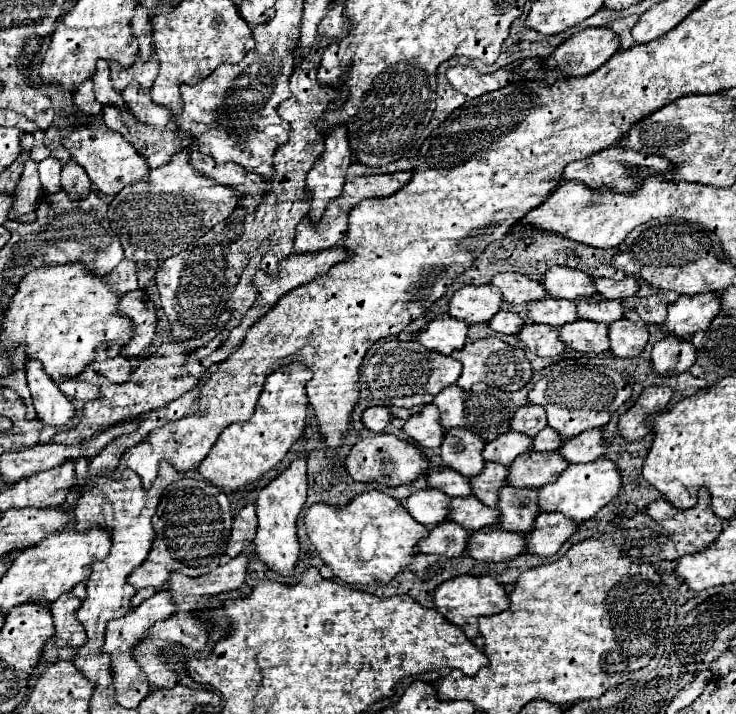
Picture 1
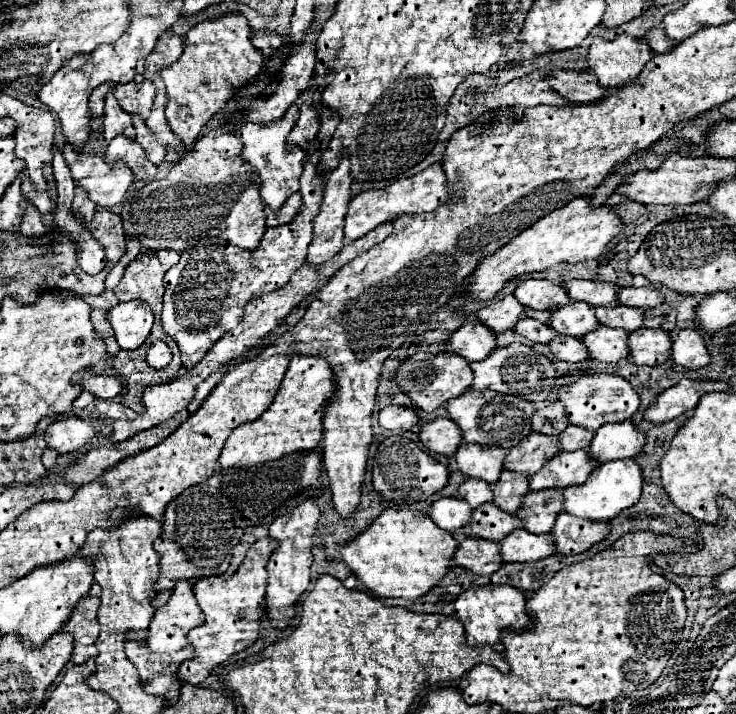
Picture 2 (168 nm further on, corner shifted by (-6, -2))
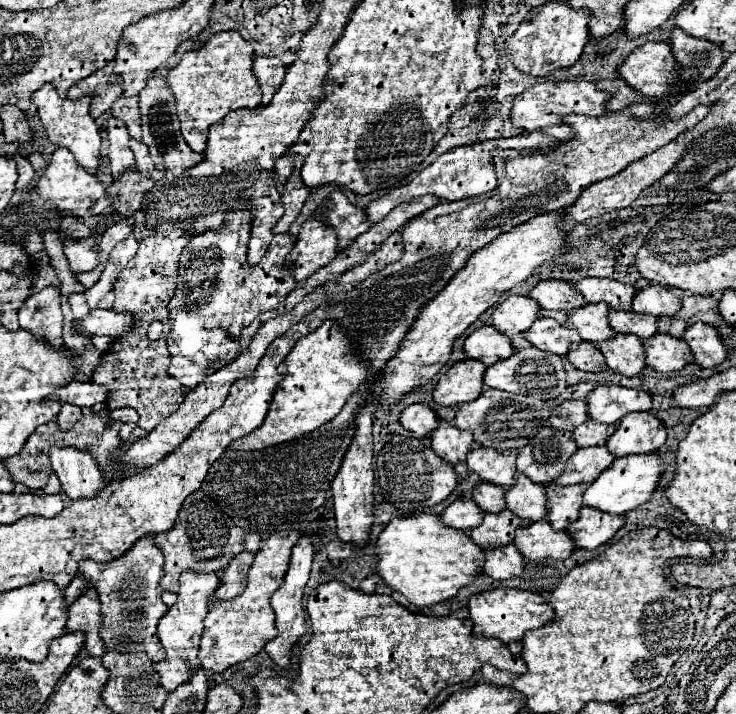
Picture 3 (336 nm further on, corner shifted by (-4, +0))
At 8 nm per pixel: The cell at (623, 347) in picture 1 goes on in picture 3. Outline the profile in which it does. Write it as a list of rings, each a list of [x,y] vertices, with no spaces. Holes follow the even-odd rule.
[[[657,333],[653,337],[643,339],[643,347],[647,355],[647,365],[659,373],[681,371],[685,365],[693,363],[691,349],[687,347],[687,343],[665,333]]]

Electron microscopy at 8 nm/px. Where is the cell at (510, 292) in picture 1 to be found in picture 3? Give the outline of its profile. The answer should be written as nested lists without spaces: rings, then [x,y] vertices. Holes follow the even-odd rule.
[[[559,279],[539,281],[529,293],[529,297],[535,299],[543,309],[553,311],[573,311],[575,307],[587,305],[583,295],[579,295],[579,291],[575,291],[571,283]]]

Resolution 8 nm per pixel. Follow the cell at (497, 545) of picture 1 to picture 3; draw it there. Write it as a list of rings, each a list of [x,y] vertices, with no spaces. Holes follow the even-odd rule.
[[[543,517],[517,531],[515,547],[527,561],[567,559],[573,553],[575,543],[571,535],[567,531],[555,531],[549,525],[551,523],[547,523],[547,517]]]

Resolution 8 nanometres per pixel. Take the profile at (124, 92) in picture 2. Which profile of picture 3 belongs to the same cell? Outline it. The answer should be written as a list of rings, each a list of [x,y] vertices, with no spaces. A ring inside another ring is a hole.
[[[121,95],[115,103],[113,103],[113,109],[111,109],[111,115],[121,119],[127,129],[129,129],[129,135],[133,139],[141,139],[141,123],[139,123],[139,105],[137,105],[137,97],[125,97]]]

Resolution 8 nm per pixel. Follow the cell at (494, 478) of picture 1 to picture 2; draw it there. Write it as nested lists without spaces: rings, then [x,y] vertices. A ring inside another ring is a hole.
[[[503,469],[499,481],[491,485],[491,491],[495,493],[493,503],[501,511],[515,513],[521,505],[521,497],[529,491],[529,483],[523,473],[513,473],[513,471]]]

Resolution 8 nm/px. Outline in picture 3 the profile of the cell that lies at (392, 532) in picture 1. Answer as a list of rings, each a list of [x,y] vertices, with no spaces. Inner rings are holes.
[[[431,513],[393,519],[381,533],[377,551],[377,575],[417,607],[433,607],[455,597],[463,587],[471,585],[479,573],[483,573],[485,563],[483,549],[471,543],[471,537],[465,531],[445,527],[441,519]]]

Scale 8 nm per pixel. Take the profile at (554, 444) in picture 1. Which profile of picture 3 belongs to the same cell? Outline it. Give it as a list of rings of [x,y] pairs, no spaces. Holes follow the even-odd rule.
[[[589,419],[573,431],[573,439],[579,443],[579,447],[593,447],[593,445],[603,445],[605,439],[613,435],[613,431],[615,425],[603,425]]]

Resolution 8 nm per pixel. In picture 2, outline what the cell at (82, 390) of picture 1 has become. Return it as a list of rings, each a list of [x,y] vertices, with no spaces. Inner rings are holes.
[[[97,399],[95,407],[97,407],[97,411],[101,415],[111,417],[111,419],[135,419],[135,415],[137,415],[137,413],[133,413],[133,409],[129,409],[125,405],[119,405],[115,401],[101,401],[101,399]]]

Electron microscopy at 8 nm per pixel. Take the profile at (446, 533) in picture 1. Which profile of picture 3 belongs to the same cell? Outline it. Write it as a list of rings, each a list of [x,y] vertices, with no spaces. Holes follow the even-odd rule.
[[[515,545],[497,547],[491,551],[485,551],[485,555],[487,559],[485,559],[483,573],[487,573],[493,579],[505,581],[511,577],[519,577],[523,573],[525,559],[523,555],[519,555],[519,549]]]

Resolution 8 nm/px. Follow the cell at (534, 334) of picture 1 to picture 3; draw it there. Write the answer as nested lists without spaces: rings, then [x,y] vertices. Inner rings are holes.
[[[581,343],[577,349],[573,349],[567,357],[577,369],[581,371],[591,371],[591,373],[599,373],[603,371],[607,365],[605,365],[605,359],[603,359],[603,353],[599,351],[597,345],[593,343]]]

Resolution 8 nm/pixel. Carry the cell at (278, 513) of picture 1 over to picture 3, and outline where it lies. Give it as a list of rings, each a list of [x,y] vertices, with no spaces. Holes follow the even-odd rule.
[[[301,537],[299,543],[293,547],[293,555],[291,555],[291,563],[289,563],[289,571],[285,575],[283,585],[275,591],[275,595],[271,597],[271,605],[275,609],[277,615],[277,637],[265,645],[265,653],[281,667],[281,669],[289,669],[291,667],[291,649],[293,645],[305,635],[307,625],[305,625],[305,611],[303,611],[303,591],[305,585],[309,581],[309,573],[311,573],[311,563],[313,563],[313,545],[311,545],[311,537]]]

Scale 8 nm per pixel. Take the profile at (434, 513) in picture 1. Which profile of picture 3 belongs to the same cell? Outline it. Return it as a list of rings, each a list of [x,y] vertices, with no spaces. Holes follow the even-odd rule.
[[[457,499],[445,509],[441,519],[447,527],[455,527],[461,531],[473,531],[483,521],[483,515],[485,513],[473,499]]]

